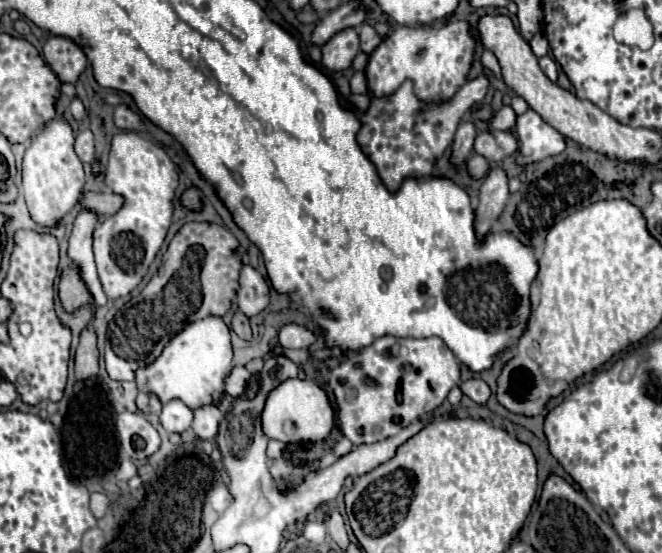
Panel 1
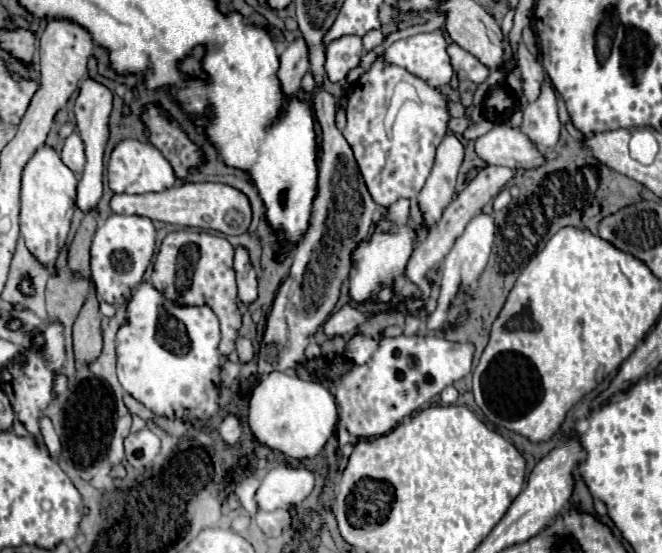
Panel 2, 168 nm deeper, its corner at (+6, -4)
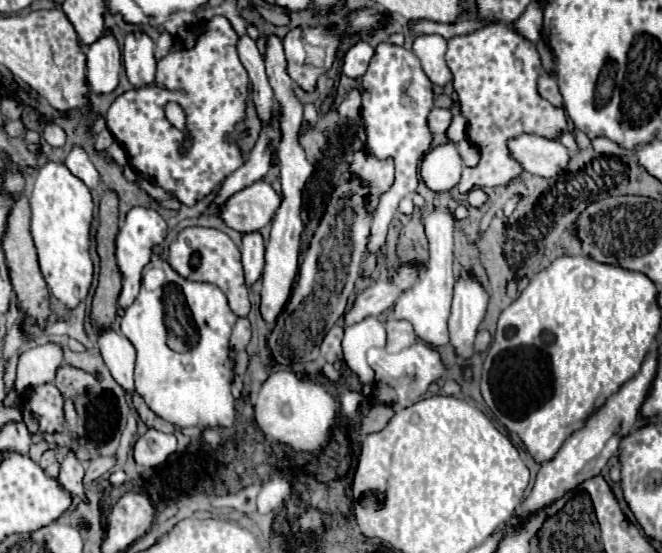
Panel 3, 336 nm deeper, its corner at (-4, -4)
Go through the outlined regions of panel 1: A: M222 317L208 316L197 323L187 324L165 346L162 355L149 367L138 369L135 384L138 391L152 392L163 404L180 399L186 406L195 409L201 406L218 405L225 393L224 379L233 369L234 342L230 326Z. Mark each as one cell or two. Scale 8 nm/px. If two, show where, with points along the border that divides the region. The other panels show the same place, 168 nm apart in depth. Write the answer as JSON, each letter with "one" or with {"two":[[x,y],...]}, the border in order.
{"A":"one"}

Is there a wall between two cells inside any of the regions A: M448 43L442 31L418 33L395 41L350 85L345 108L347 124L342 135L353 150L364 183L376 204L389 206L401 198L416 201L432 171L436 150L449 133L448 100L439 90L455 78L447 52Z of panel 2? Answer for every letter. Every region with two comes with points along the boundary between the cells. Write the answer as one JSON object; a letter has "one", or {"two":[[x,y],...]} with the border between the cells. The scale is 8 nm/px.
{"A":{"two":[[383,53],[383,57],[388,62],[404,67],[432,87],[438,89]]}}

